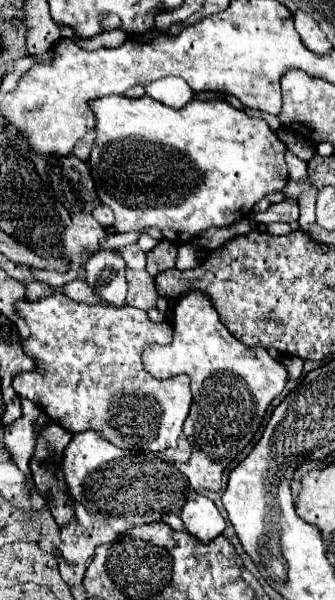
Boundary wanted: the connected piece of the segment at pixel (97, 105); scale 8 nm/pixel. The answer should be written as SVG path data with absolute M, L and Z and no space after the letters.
M112 94L112 96L104 96L104 98L90 102L90 106L92 106L92 112L96 116L96 140L94 140L94 148L90 154L90 168L92 168L94 182L96 182L98 198L102 200L102 204L112 208L112 212L116 216L114 228L118 232L130 232L130 230L140 232L144 228L156 226L164 234L164 238L170 240L172 244L176 244L176 246L188 244L188 242L196 240L198 234L202 234L208 228L224 228L224 226L232 226L234 222L238 222L242 218L248 218L258 200L262 200L270 192L282 190L288 182L288 164L284 160L286 150L288 150L286 144L276 136L276 132L272 132L268 128L266 120L250 118L242 110L236 110L234 106L230 106L226 100L190 100L184 108L174 110L174 108L168 108L150 96L128 98L128 96Z

